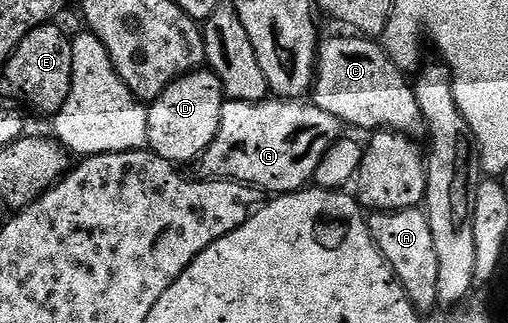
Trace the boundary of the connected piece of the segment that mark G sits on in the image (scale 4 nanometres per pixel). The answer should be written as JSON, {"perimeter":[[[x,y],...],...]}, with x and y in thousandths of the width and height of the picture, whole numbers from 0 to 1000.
{"perimeter":[[[604,310],[441,313],[439,368],[421,461],[425,467],[447,464],[447,489],[419,492],[417,520],[433,526],[439,536],[433,542],[445,545],[449,554],[482,563],[512,591],[535,588],[531,598],[541,607],[579,601],[583,588],[598,585],[618,554],[626,511],[640,492],[652,452],[669,440],[669,430],[677,424],[679,390],[648,347],[624,334],[610,313],[596,313]]]}

